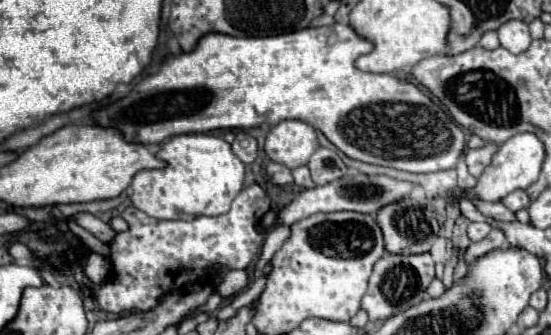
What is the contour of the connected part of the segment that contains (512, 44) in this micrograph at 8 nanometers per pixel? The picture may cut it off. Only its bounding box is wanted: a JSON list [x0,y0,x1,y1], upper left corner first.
[499,20,531,54]

